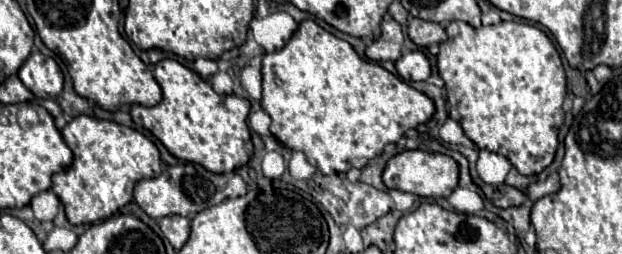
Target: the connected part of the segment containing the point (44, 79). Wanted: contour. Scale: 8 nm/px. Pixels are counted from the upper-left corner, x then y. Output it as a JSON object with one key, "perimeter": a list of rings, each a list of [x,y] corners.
{"perimeter":[[[32,53],[18,71],[22,83],[40,99],[56,99],[64,85],[64,75],[52,57]]]}

